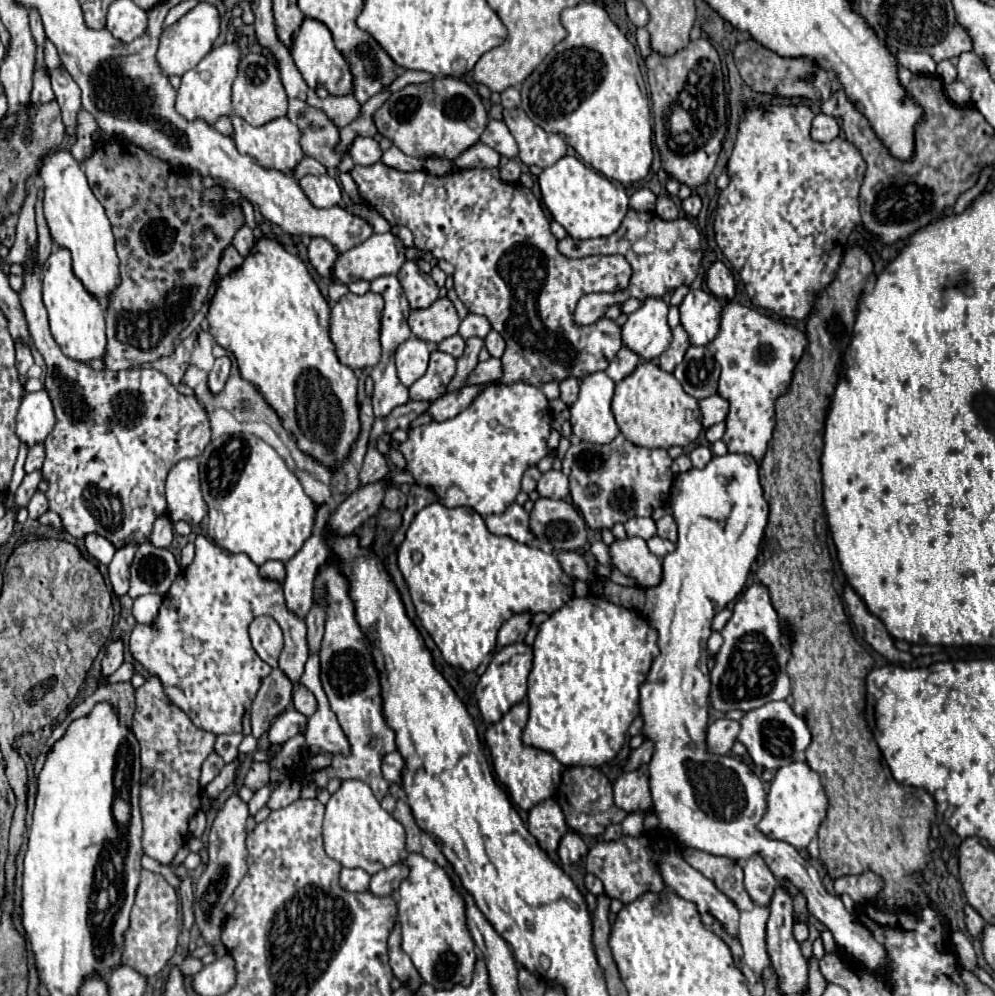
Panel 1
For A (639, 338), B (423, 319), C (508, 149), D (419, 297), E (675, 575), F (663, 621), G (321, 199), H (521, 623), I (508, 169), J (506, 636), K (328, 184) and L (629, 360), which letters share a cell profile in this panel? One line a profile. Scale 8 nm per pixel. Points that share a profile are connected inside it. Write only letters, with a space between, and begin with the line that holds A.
A
B
C
D
E F
G K
H J
I
L

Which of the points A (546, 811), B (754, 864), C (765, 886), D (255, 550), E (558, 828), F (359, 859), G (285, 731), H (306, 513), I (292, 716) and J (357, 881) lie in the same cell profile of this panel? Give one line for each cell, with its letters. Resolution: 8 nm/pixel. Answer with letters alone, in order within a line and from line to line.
A E
B C
D H
F
G I
J

